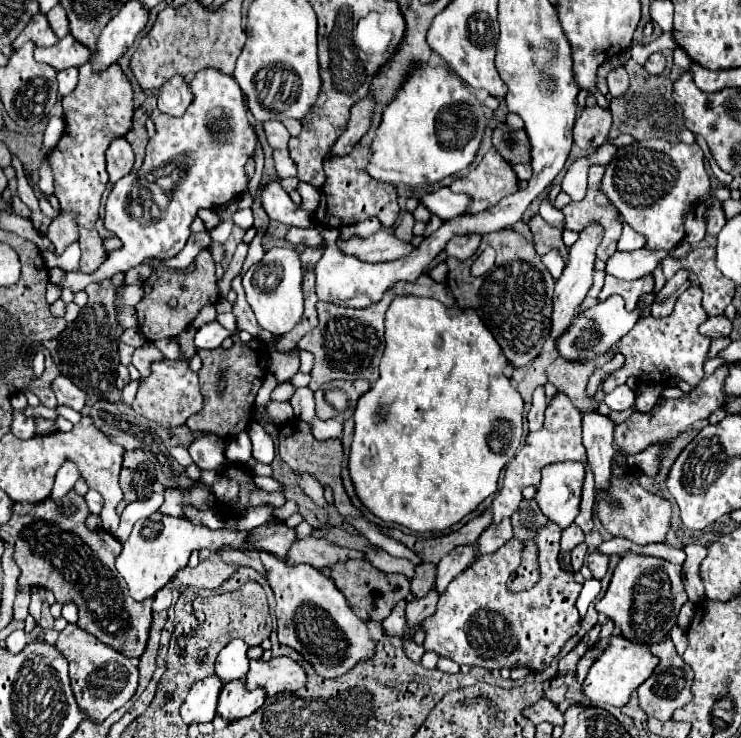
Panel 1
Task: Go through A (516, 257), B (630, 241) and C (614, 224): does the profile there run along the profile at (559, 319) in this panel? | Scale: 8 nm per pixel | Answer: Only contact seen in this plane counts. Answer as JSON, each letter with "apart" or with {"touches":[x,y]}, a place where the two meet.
{"A":{"touches":[551,308]},"B":"apart","C":{"touches":[601,235]}}

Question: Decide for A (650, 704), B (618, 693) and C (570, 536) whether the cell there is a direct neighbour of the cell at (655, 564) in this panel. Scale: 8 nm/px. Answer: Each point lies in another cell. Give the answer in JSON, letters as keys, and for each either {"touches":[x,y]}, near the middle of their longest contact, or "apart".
{"A":{"touches":[660,641]},"B":{"touches":[633,641]},"C":"apart"}

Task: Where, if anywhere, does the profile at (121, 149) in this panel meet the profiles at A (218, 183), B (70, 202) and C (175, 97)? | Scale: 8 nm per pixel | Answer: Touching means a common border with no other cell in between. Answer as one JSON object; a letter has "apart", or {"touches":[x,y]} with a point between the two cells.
{"A":{"touches":[122,177]},"B":{"touches":[105,157]},"C":"apart"}

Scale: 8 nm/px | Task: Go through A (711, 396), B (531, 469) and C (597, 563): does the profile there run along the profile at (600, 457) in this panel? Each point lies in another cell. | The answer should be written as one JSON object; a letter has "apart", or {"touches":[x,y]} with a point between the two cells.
{"A":{"touches":[613,438]},"B":{"touches":[582,441]},"C":"apart"}

